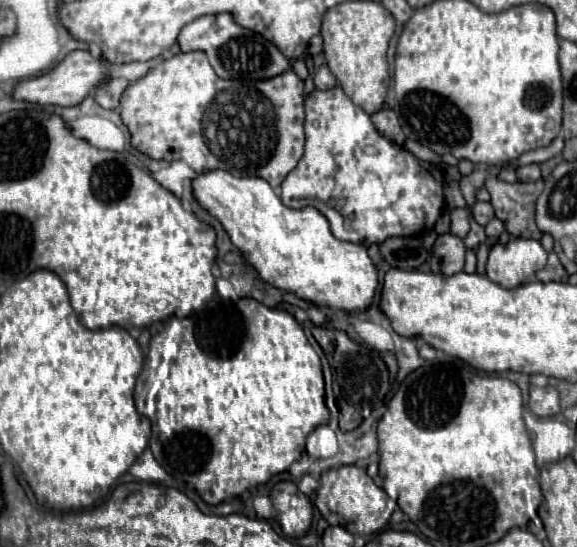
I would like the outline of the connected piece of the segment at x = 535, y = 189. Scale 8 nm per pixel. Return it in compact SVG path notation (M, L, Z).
M487 178L485 188L491 194L497 218L505 222L505 230L513 238L541 240L541 232L535 224L535 202L543 192L543 180L509 184L497 178Z

